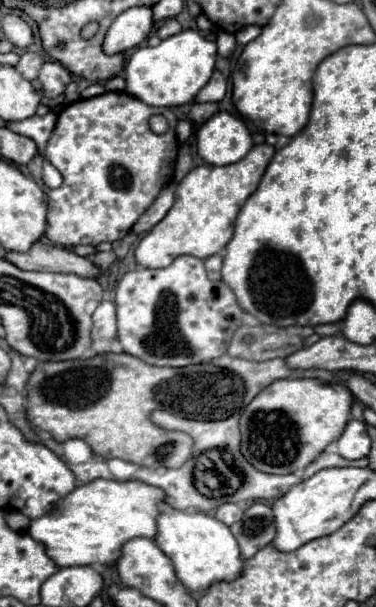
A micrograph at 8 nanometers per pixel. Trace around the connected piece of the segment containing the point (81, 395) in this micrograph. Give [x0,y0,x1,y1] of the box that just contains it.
[26,354,244,468]

